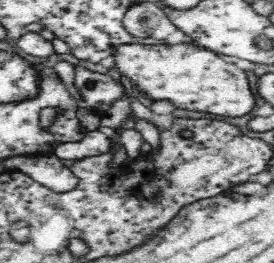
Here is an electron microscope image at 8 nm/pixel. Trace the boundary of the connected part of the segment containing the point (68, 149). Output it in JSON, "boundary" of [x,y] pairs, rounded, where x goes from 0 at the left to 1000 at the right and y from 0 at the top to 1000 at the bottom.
{"boundary":[[[354,490],[318,498],[314,513],[288,540],[241,540],[215,548],[197,586],[219,605],[288,608],[336,593],[383,586],[412,567],[412,544],[380,506]]]}

